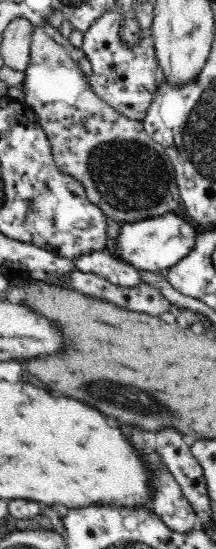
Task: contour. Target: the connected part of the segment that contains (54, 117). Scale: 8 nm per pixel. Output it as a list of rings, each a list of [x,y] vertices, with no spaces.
[[[32,23],[30,38],[32,41],[28,69],[24,71],[22,103],[30,106],[32,112],[36,114],[38,123],[51,143],[58,169],[80,181],[90,203],[99,207],[106,217],[119,224],[155,218],[178,209],[181,196],[175,180],[174,166],[166,150],[146,134],[143,123],[127,119],[102,102],[102,99],[92,91],[89,78],[84,76],[66,48],[54,41],[42,26]]]

